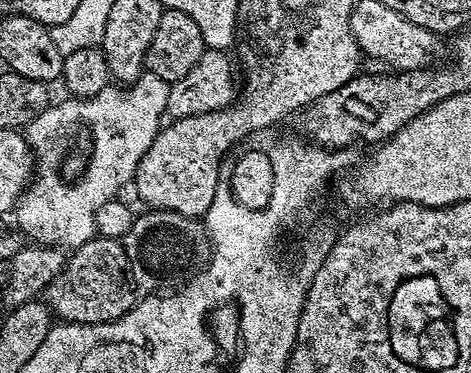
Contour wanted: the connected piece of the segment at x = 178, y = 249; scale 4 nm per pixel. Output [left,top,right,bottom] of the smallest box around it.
[42,210,212,324]

